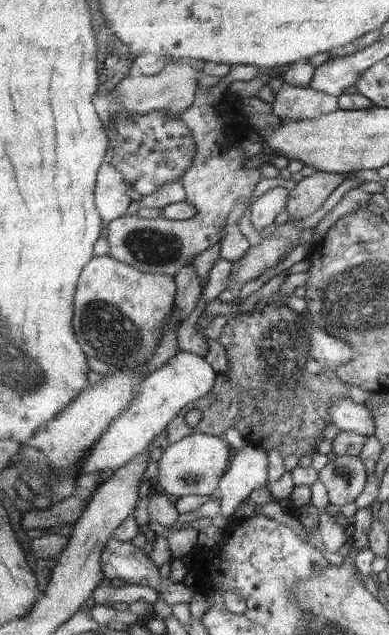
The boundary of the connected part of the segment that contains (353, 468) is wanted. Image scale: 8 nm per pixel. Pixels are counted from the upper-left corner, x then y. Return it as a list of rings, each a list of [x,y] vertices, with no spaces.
[[[338,454],[320,473],[335,505],[355,501],[366,487],[367,469],[360,456]]]

